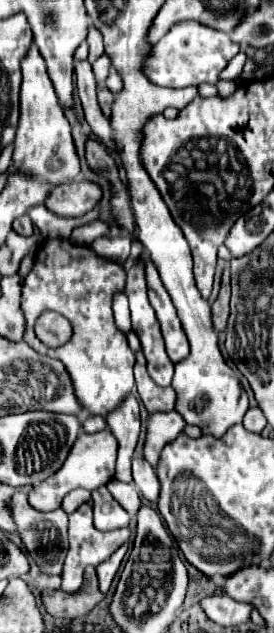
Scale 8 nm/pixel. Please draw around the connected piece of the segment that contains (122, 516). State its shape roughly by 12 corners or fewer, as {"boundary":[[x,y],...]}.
{"boundary":[[101,486],[91,492],[97,530],[129,524],[129,514]]}

